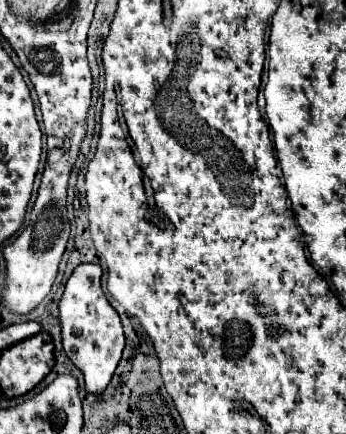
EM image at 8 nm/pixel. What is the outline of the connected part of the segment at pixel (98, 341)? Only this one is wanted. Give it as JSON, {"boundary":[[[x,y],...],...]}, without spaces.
{"boundary":[[[94,263],[78,265],[70,275],[64,295],[58,303],[64,351],[70,357],[70,361],[84,373],[86,389],[90,393],[102,393],[106,389],[118,367],[118,361],[122,359],[122,349],[124,349],[124,333],[120,317],[108,303],[100,279],[102,279],[100,265]]]}

